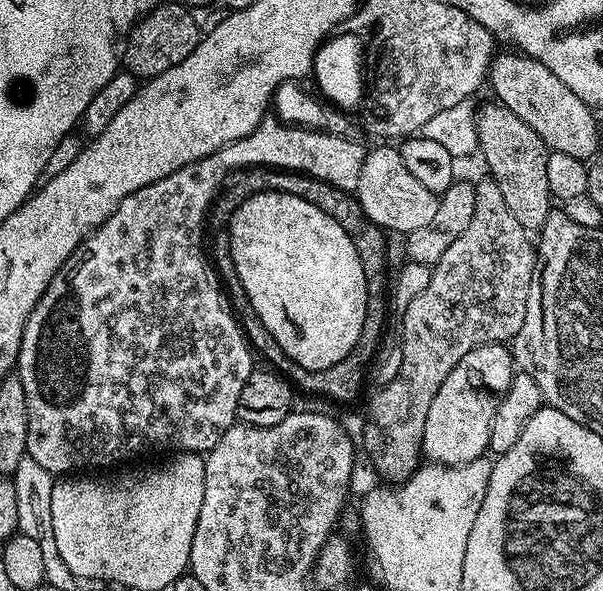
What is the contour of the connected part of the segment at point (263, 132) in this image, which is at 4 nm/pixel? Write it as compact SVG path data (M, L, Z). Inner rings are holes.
M267 115L263 117L261 123L252 130L248 135L244 135L244 139L236 139L232 143L228 143L220 151L216 151L212 155L208 155L204 159L200 159L196 163L188 163L188 167L180 167L180 171L172 171L172 175L168 175L164 179L160 179L156 183L148 183L148 187L140 187L136 191L132 191L132 195L128 195L128 199L124 199L120 203L120 207L116 207L116 211L103 223L99 229L94 230L84 242L84 248L79 247L67 261L62 264L62 270L59 271L52 279L52 283L48 283L48 287L44 291L44 295L36 303L36 307L28 315L28 323L24 327L24 335L20 343L20 351L18 352L18 364L16 366L16 375L20 379L20 383L24 383L24 395L28 399L28 443L26 444L26 452L32 459L36 459L36 463L40 463L40 467L44 467L55 475L70 475L75 471L90 471L86 469L106 469L109 465L118 465L121 461L130 461L133 457L142 457L145 453L166 453L162 455L173 455L180 453L209 453L212 447L216 447L216 443L220 443L220 435L224 435L224 431L228 431L228 427L236 424L238 415L238 404L240 403L240 391L244 391L244 383L248 383L248 375L255 369L255 354L252 352L252 346L246 340L246 334L242 331L242 326L235 314L232 312L227 298L224 296L223 290L220 288L219 282L216 280L215 274L212 272L211 266L208 264L208 257L202 254L202 224L206 225L208 214L212 208L212 202L218 195L218 190L222 188L225 180L230 174L237 169L248 169L251 167L269 167L271 169L292 169L296 173L306 173L310 177L318 177L321 181L327 181L330 185L335 185L347 191L357 190L358 180L360 179L360 171L362 164L366 158L367 150L361 149L361 144L357 140L348 138L336 138L326 132L316 129L299 128L296 125L283 124L278 117Z

